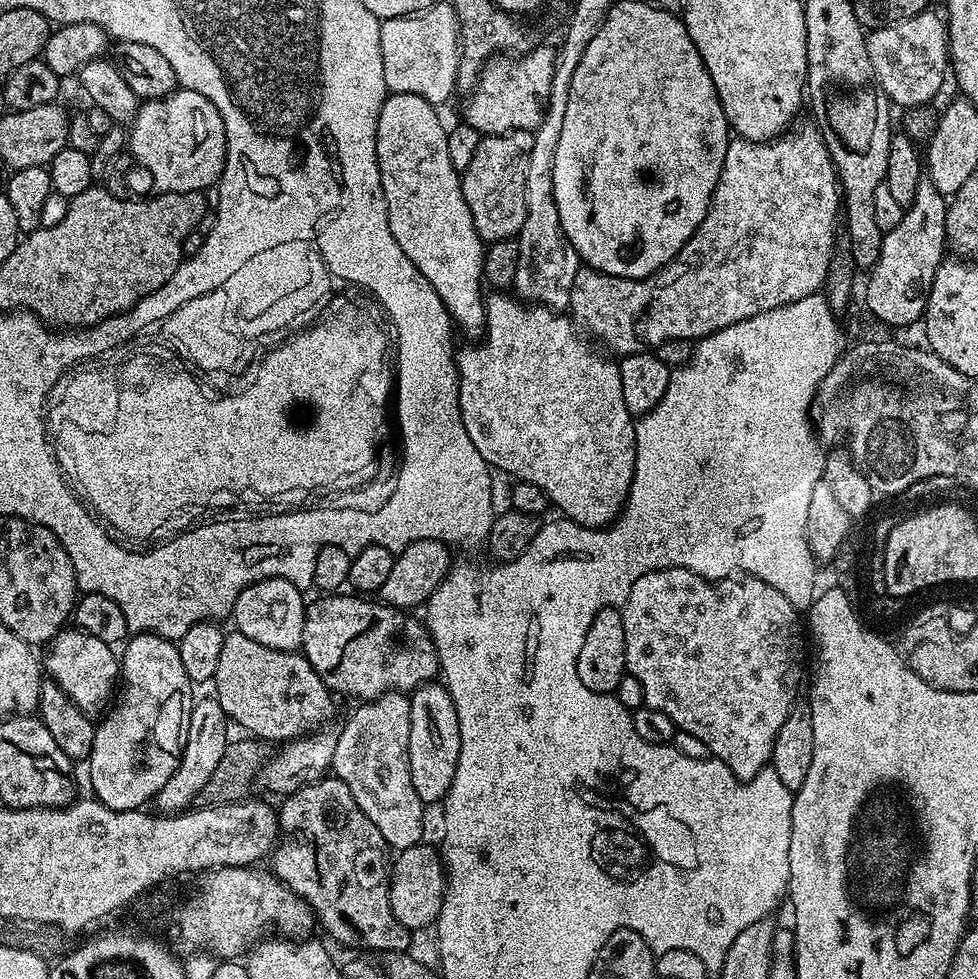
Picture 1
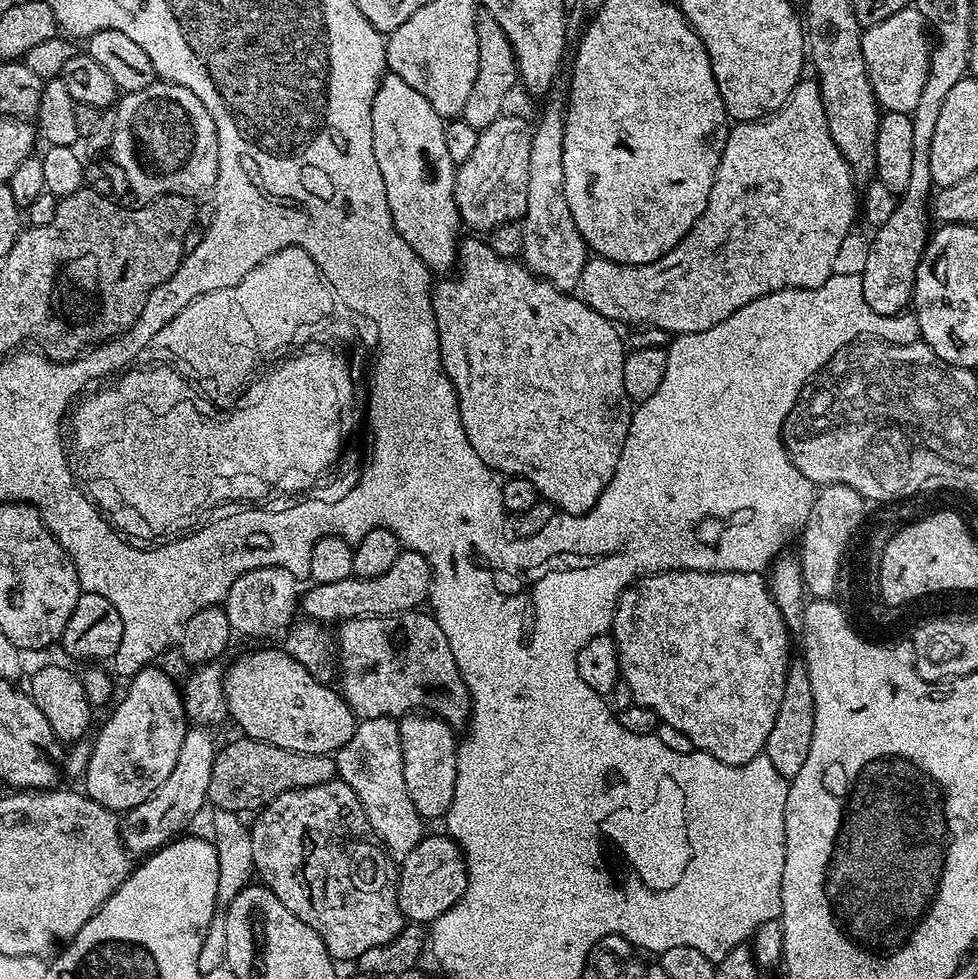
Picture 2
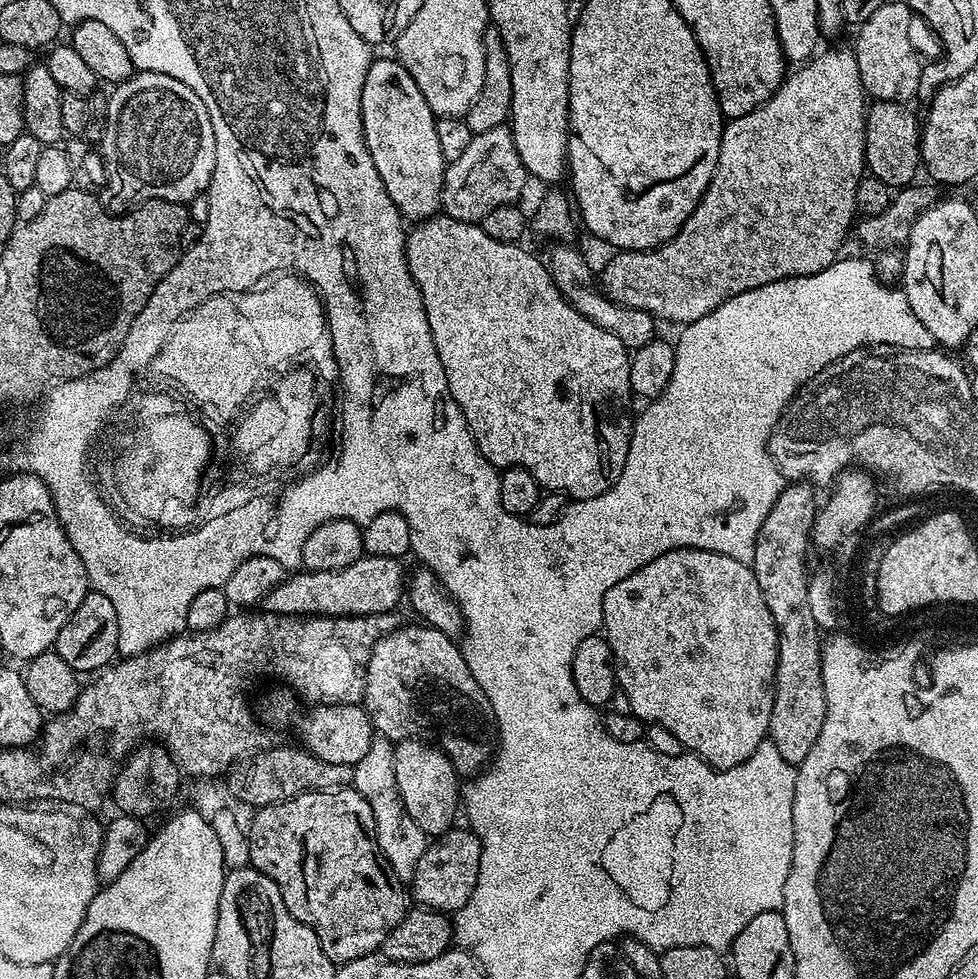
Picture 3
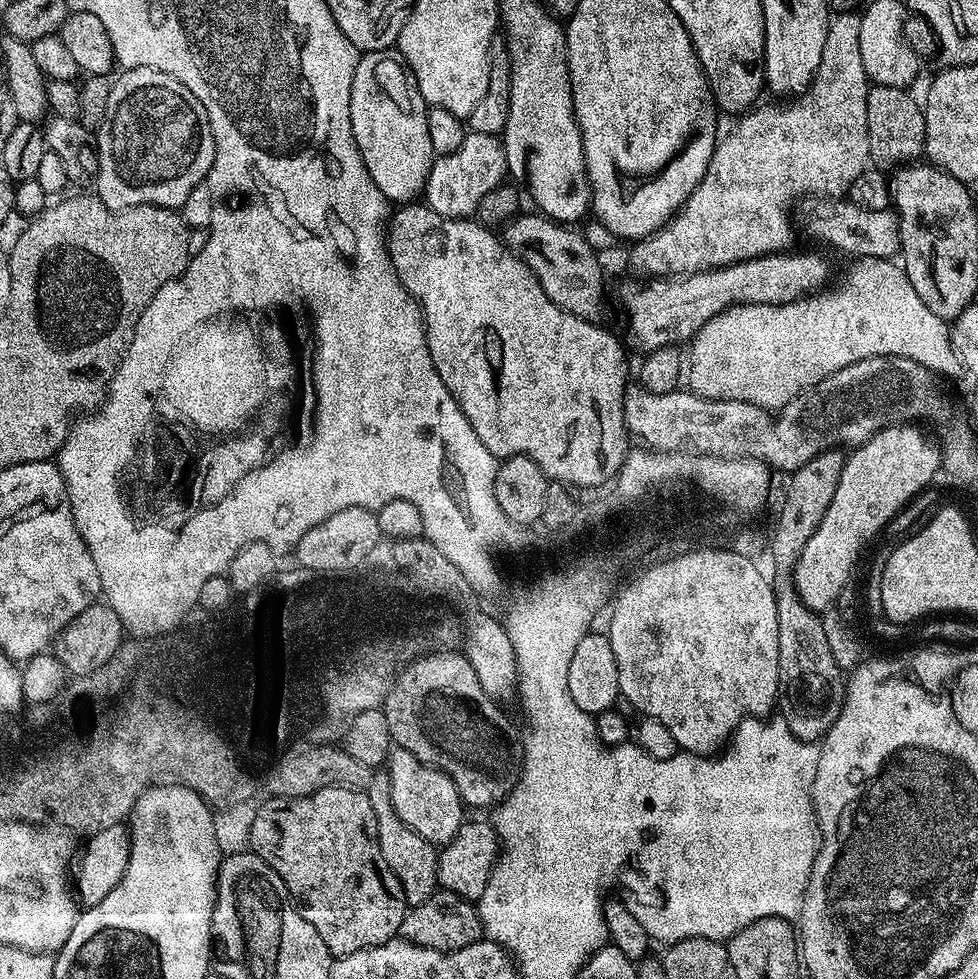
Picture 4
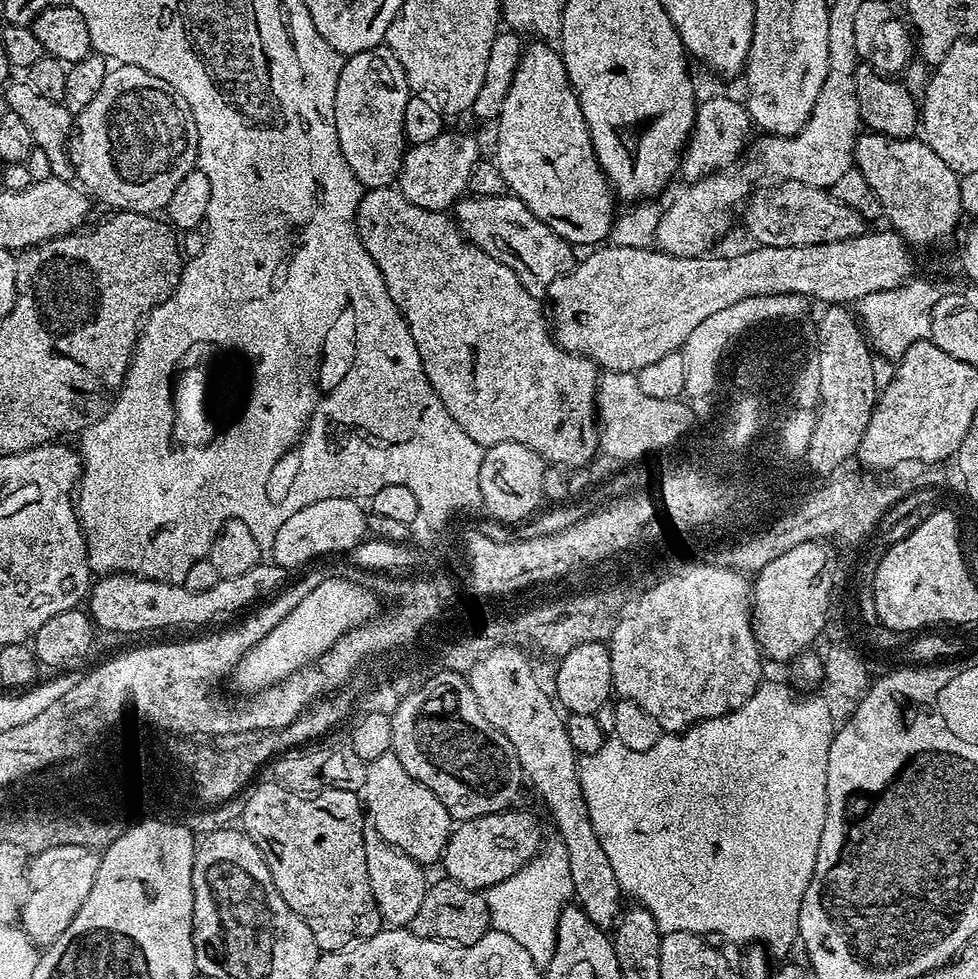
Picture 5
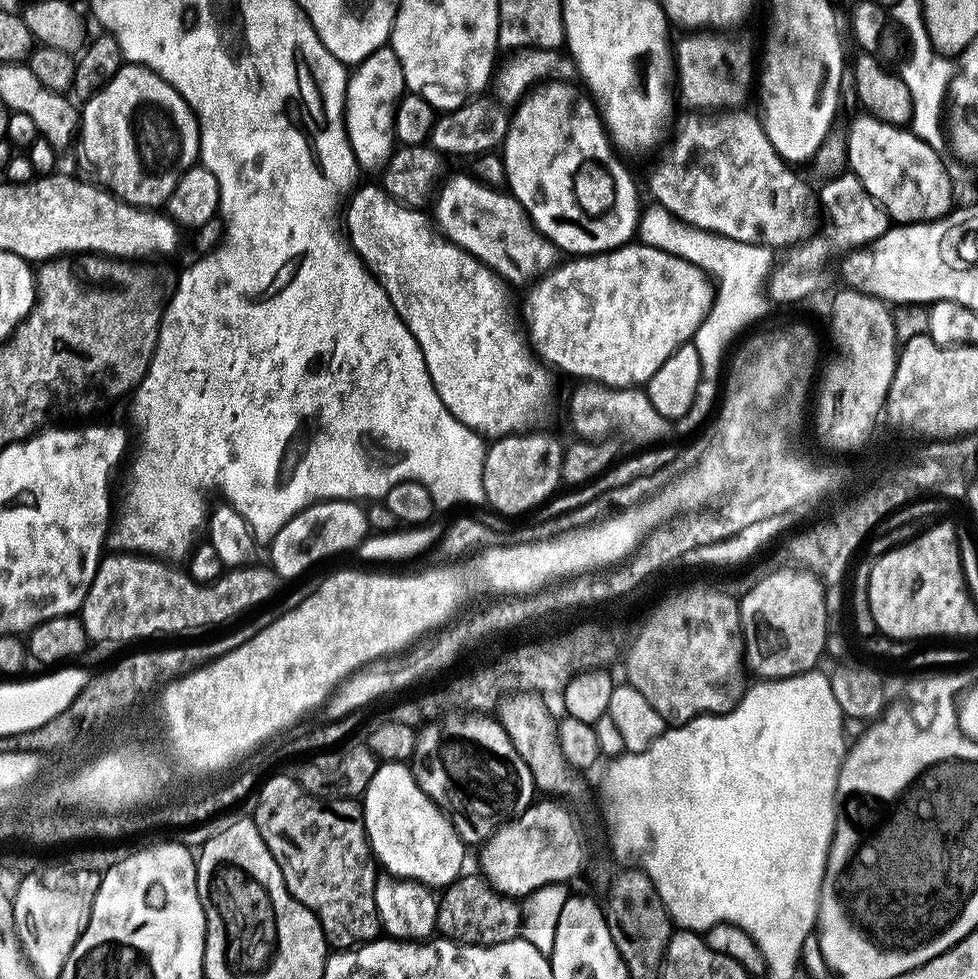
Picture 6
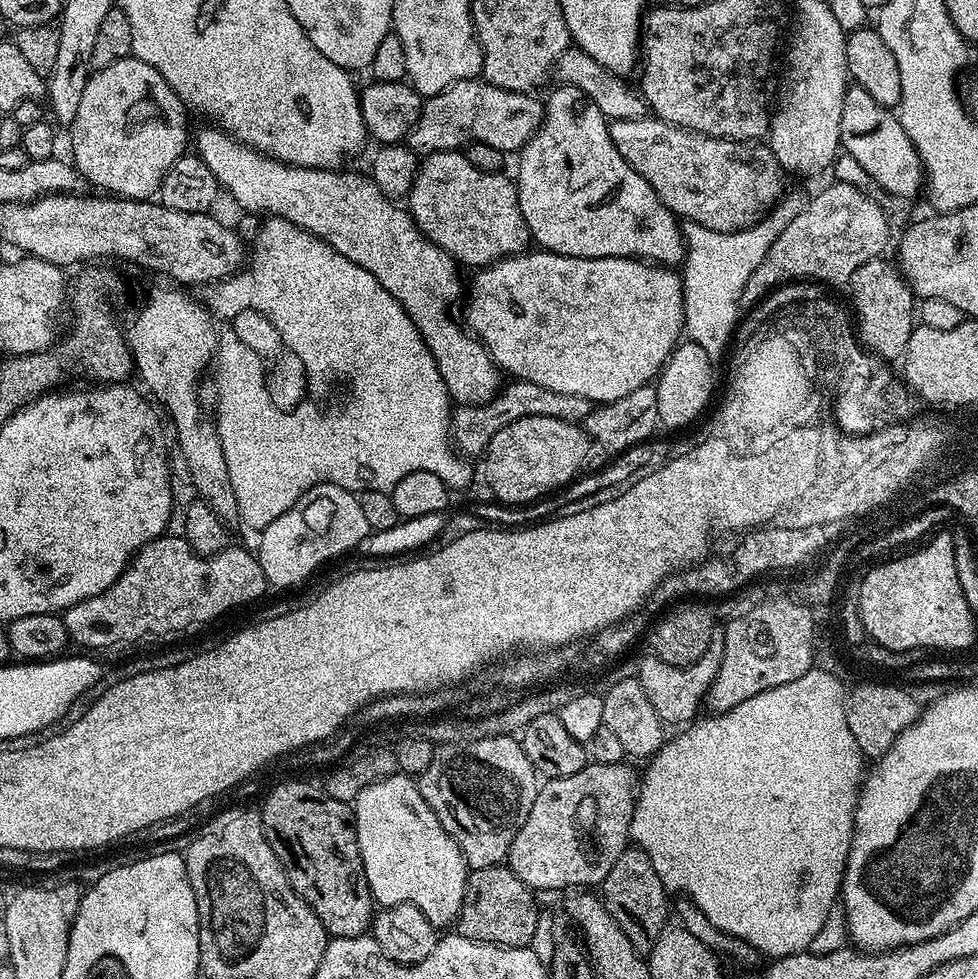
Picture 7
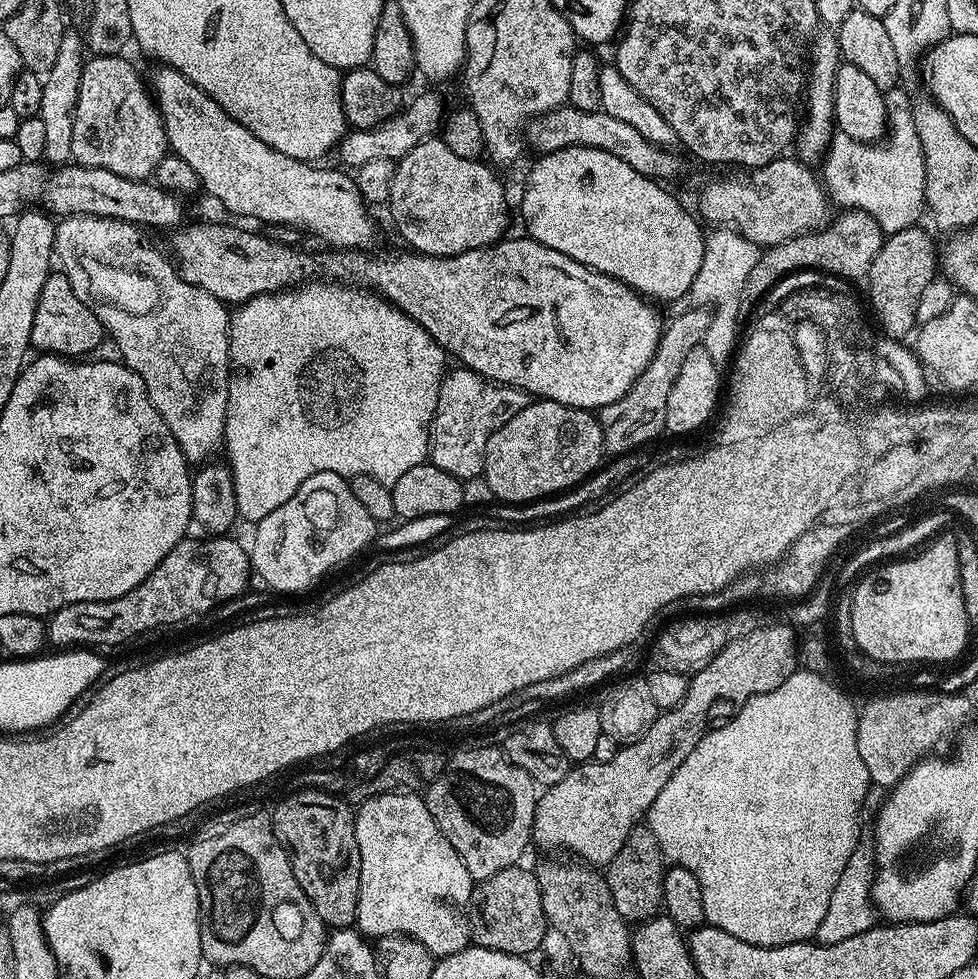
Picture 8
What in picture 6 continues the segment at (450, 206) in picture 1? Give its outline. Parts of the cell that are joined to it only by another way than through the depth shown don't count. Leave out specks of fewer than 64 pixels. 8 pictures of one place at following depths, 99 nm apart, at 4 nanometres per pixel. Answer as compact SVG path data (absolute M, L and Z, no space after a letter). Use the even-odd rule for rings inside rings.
M390 46L374 50L361 64L351 69L346 86L344 121L348 130L348 140L354 150L354 158L361 169L383 169L392 158L397 147L396 133L392 131L396 116L396 103L405 95L402 62Z

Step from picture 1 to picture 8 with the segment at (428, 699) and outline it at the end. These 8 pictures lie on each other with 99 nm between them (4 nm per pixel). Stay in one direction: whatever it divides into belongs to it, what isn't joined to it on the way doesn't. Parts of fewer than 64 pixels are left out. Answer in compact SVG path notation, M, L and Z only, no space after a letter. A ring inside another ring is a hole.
M408 790L387 792L359 805L356 845L360 855L360 889L355 927L365 938L408 936L422 942L434 958L469 947L466 915L474 881L462 858L434 822L427 803Z

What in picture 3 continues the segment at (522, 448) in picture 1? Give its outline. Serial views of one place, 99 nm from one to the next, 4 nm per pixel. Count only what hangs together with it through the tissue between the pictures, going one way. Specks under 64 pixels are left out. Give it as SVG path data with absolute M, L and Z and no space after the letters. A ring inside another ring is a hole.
M437 214L429 216L427 220L419 221L416 228L407 233L404 241L404 257L408 259L408 272L412 281L418 286L422 294L422 306L426 310L426 322L430 322L430 334L434 338L434 346L438 358L442 362L442 370L446 374L446 382L454 402L462 410L468 428L476 439L476 445L481 454L498 470L506 468L525 468L534 474L541 489L549 492L562 492L565 497L573 501L589 500L614 486L618 482L618 474L622 474L622 466L626 466L626 454L632 437L633 417L628 417L624 407L634 400L634 393L630 386L629 349L614 338L602 326L594 326L590 318L578 314L574 306L558 290L554 278L548 273L548 265L532 252L527 252L523 243L498 242L490 238L480 229L479 223L466 220L451 220L450 217Z

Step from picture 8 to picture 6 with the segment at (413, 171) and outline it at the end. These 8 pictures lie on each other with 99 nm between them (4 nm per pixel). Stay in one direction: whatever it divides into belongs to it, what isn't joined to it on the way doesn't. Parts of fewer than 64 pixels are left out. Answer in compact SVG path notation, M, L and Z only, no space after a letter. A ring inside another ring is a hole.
M471 174L456 176L443 188L444 185L434 196L436 227L487 268L508 278L517 272L522 279L532 282L556 267L558 250L554 242L532 225L532 219L511 192L486 186Z

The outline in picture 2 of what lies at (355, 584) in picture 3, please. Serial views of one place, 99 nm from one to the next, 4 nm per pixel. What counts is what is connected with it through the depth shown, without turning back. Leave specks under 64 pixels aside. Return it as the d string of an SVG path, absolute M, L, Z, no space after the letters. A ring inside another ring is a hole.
M404 550L401 551L398 562L394 562L394 566L390 566L390 570L386 570L386 574L378 574L378 578L362 578L361 576L351 575L342 578L342 582L313 583L311 585L312 589L305 596L303 593L302 612L304 612L303 615L307 619L317 622L329 622L328 620L343 622L354 618L362 618L363 616L393 616L394 614L419 609L427 601L431 585L432 568L426 562L426 558L422 558L422 554L417 552Z

